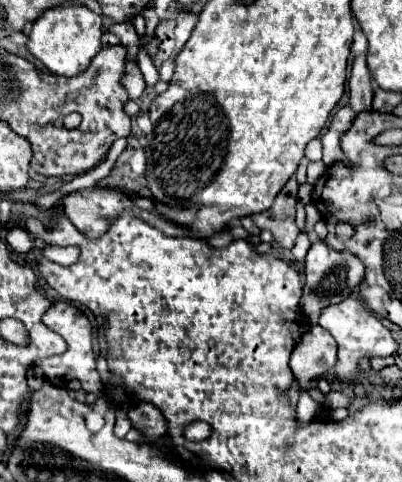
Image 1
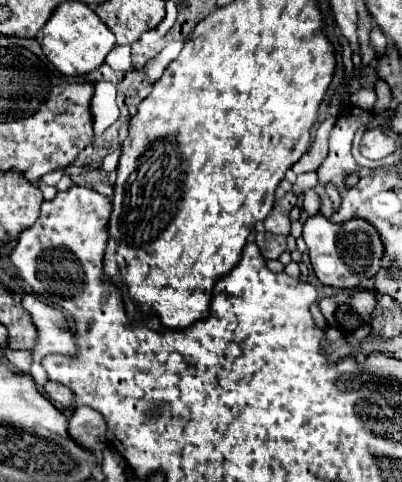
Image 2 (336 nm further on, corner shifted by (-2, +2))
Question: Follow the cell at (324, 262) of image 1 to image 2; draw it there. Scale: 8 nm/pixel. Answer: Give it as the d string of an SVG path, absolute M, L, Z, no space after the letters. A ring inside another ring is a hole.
M324 215L308 217L304 223L304 241L308 245L312 269L320 283L338 287L338 289L354 289L364 281L372 279L380 269L382 257L382 241L378 231L362 219L350 219L342 225L330 223Z

